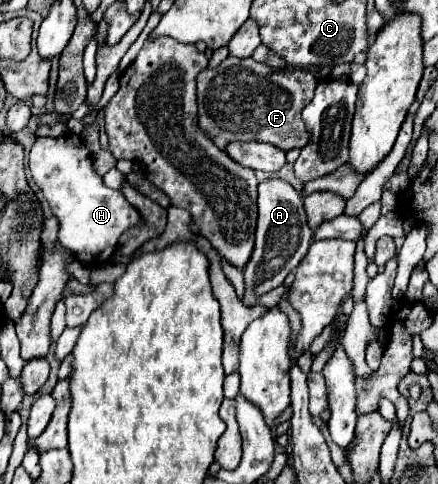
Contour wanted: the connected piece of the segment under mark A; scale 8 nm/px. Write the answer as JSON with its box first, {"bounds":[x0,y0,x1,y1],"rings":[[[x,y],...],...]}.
{"bounds":[244,179,312,305],"rings":[[[264,179],[258,185],[258,225],[254,255],[244,267],[246,293],[244,305],[256,305],[258,295],[284,283],[286,275],[302,261],[312,243],[312,229],[308,225],[302,195],[282,179]]]}

